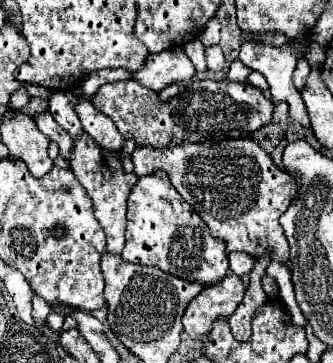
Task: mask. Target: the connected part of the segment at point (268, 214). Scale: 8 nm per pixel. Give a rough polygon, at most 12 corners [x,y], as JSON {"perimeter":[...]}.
{"perimeter":[[253,137],[137,147],[225,241],[287,267],[295,177]]}

